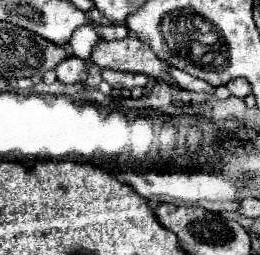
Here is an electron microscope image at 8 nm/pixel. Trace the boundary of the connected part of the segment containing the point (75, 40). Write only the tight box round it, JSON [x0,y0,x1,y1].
[70,22,100,62]

